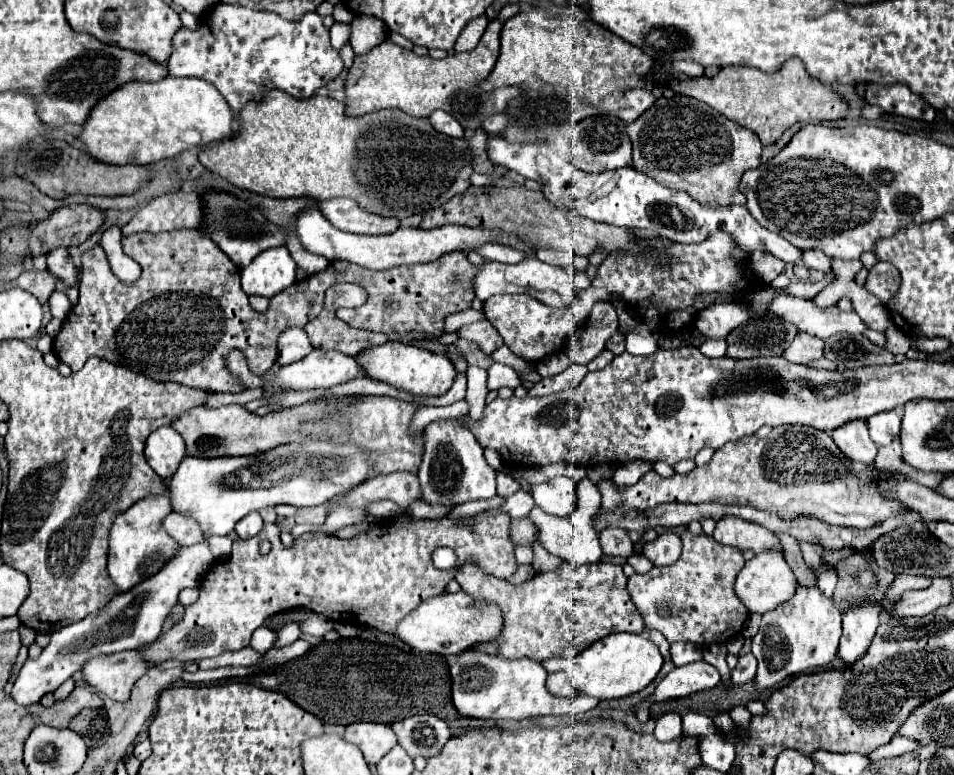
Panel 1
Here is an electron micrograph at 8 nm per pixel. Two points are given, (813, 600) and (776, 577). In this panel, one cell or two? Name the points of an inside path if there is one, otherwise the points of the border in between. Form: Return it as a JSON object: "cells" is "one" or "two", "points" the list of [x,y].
{"cells":"two","points":[[762,616],[765,613],[768,613],[769,611],[776,609],[779,605],[785,603],[785,601],[792,599],[795,596],[798,584]]}

